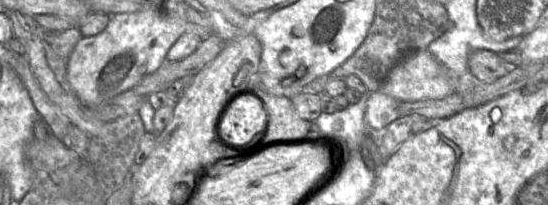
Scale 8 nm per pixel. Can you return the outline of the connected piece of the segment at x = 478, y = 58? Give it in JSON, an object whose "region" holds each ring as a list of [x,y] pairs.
{"region":[[[490,50],[472,51],[467,63],[470,73],[483,83],[493,83],[512,68],[500,55]]]}

